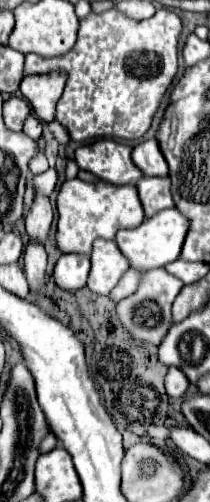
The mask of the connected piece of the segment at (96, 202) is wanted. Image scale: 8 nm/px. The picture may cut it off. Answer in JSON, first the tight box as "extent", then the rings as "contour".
{"extent":[56,179,144,255],"contour":[[[80,179],[64,181],[58,197],[58,223],[56,223],[56,247],[62,253],[78,253],[90,255],[92,243],[96,239],[114,239],[116,231],[136,227],[144,221],[144,209],[140,207],[140,199],[136,195],[134,185],[110,185],[104,181],[86,183]]]}

